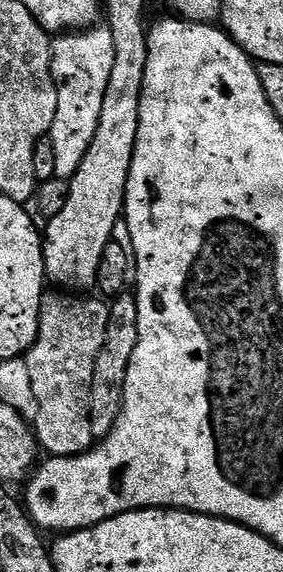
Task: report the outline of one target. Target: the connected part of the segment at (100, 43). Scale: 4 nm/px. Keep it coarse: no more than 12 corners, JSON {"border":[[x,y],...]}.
{"border":[[107,25],[51,44],[54,178],[71,180],[113,70]]}

